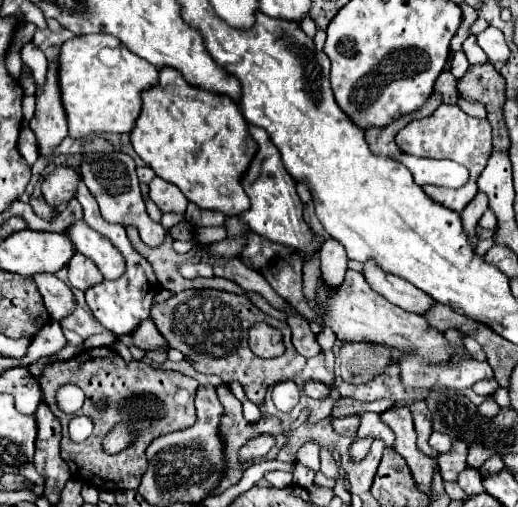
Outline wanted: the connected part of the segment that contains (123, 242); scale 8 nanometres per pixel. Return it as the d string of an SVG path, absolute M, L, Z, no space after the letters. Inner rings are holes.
M84 183L78 185L78 191L76 191L76 199L78 203L82 205L82 211L84 211L84 221L94 229L98 231L100 235L104 235L106 239L110 239L110 243L122 253L124 261L126 261L126 271L122 277L114 279L114 281L108 281L104 279L102 283L98 283L96 287L90 287L86 291L86 303L92 311L92 315L100 321L100 325L116 335L130 335L134 331L134 327L142 321L142 319L148 319L150 317L150 307L152 307L152 301L154 301L154 295L160 291L160 283L156 279L156 273L154 273L154 267L150 265L148 259L144 259L136 249L134 245L130 243L128 235L126 235L126 229L122 225L112 225L108 221L102 219L100 211L98 211L98 203L96 199L90 195L88 187Z

